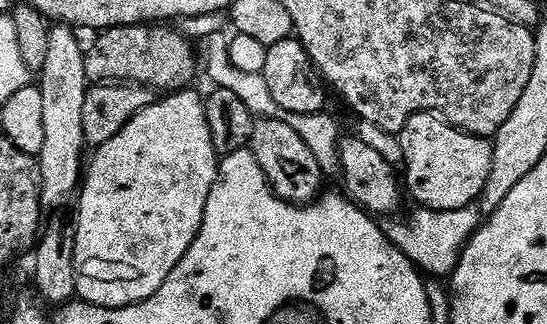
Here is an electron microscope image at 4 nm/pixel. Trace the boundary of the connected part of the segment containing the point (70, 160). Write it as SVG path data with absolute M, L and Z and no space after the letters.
M55 24L51 28L47 55L36 81L44 95L44 151L37 159L42 172L42 204L46 207L60 204L73 189L75 192L84 173L84 99L88 82L84 71L86 55L83 46L78 46L77 36L68 25Z

